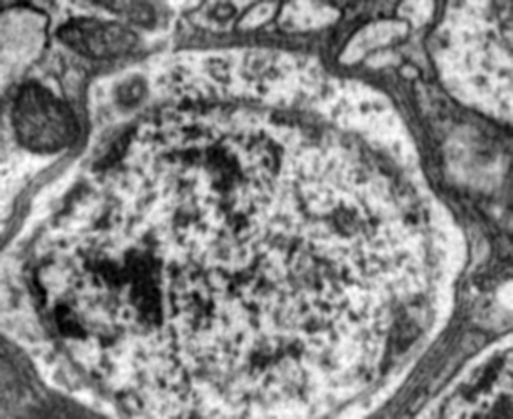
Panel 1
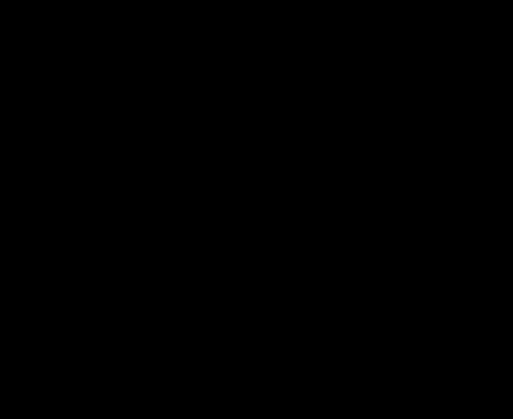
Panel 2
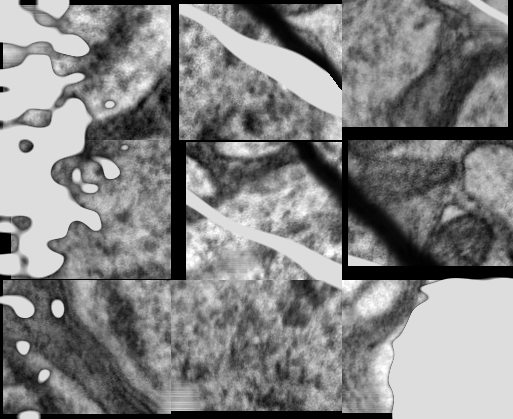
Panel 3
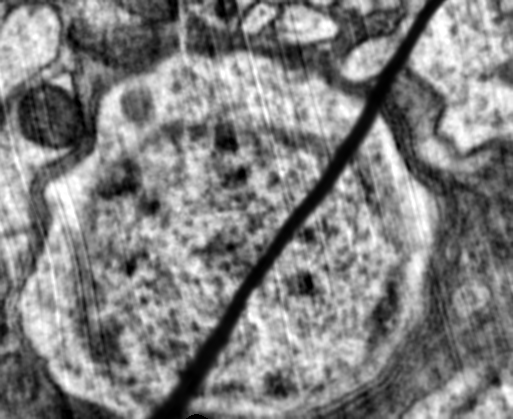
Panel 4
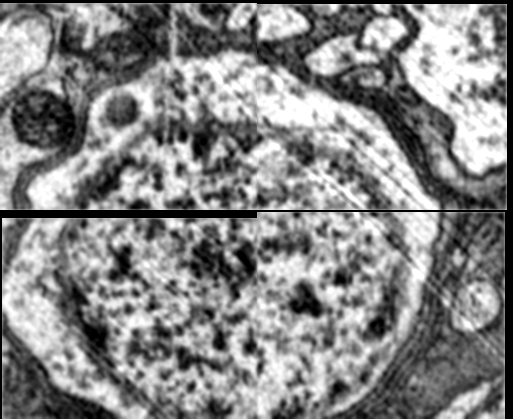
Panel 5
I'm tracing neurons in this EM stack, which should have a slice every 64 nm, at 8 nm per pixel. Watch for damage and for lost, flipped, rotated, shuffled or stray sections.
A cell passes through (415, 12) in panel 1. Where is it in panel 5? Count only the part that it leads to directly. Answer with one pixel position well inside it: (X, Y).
(382, 33)

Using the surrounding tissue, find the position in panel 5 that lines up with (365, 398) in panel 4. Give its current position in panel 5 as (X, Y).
(365, 418)

